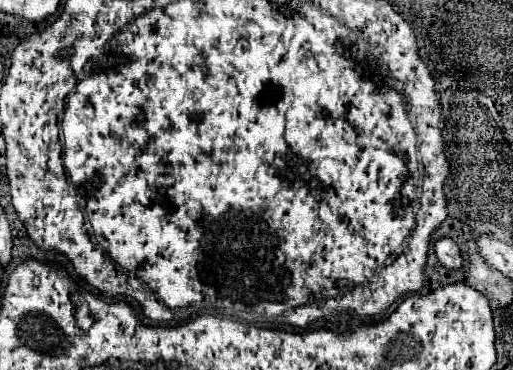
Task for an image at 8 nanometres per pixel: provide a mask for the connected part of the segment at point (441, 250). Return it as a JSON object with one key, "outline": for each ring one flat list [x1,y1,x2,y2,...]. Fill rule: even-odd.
{"outline":[[440,237,436,239,434,243,434,251,436,251,436,257,440,259,440,263,448,269,456,269,462,265,462,257,460,257,460,249,456,245,454,239,450,237]]}

